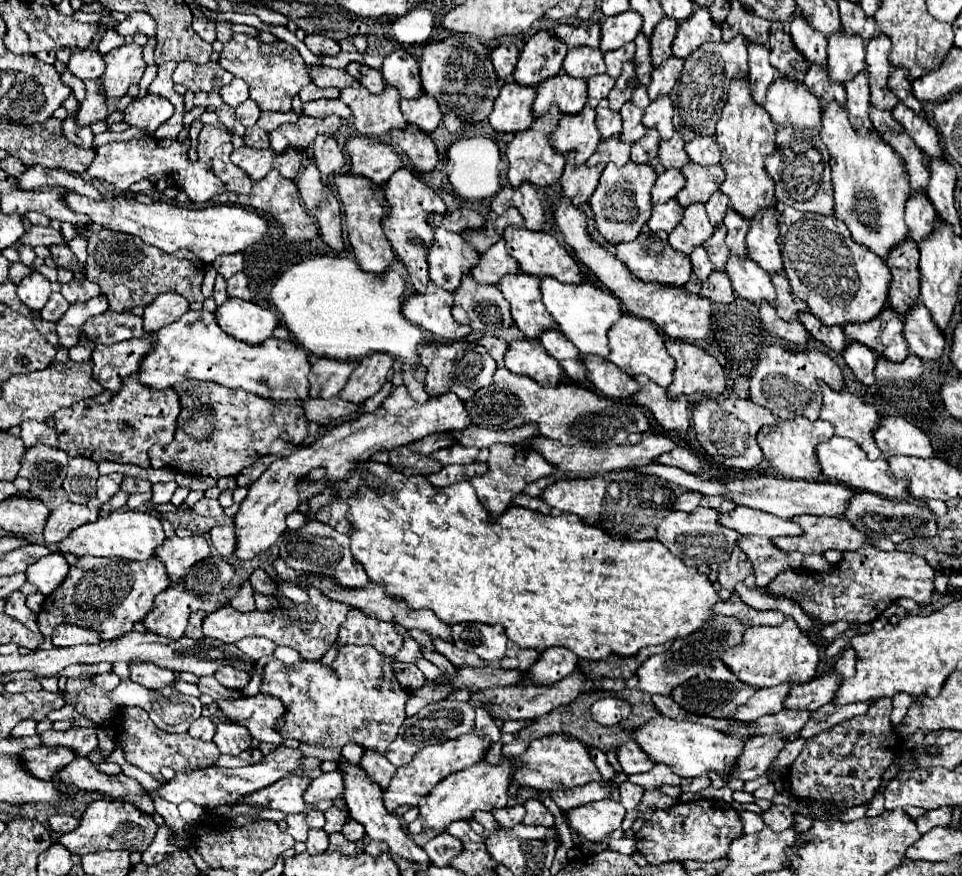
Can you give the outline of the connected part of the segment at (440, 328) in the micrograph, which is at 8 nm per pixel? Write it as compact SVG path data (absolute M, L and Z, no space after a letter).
M431 280L424 294L413 294L403 302L403 316L415 326L449 342L459 342L469 336L471 326L459 324L451 316L454 295L437 287Z

